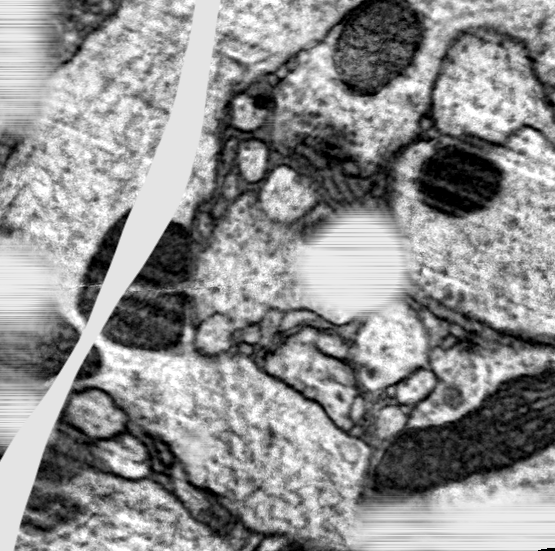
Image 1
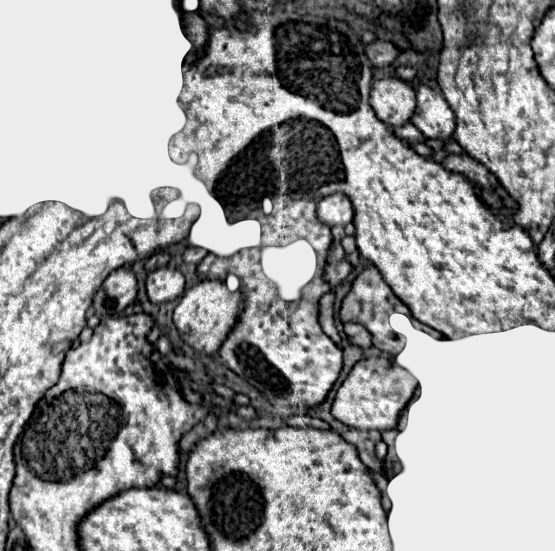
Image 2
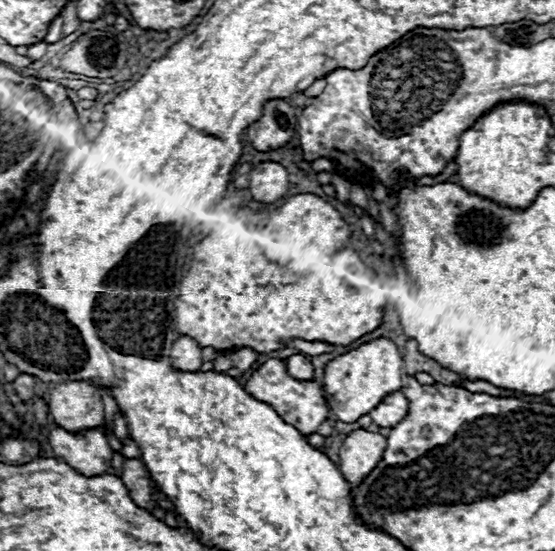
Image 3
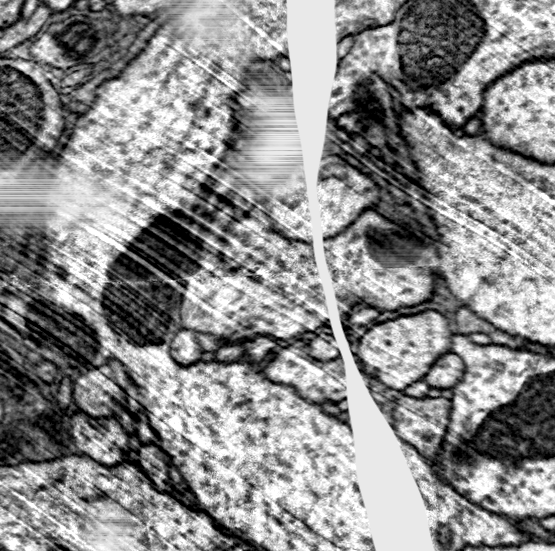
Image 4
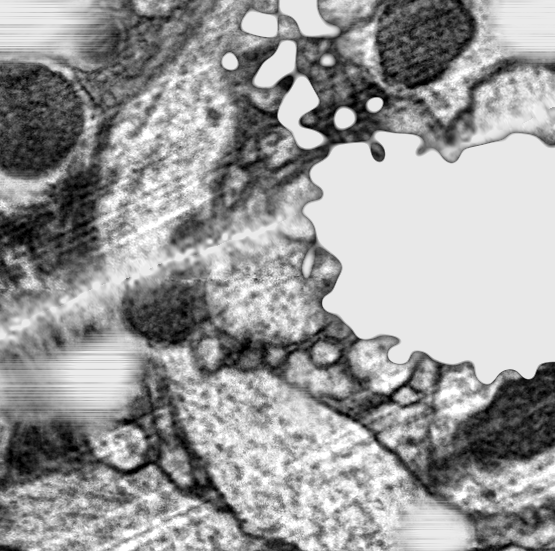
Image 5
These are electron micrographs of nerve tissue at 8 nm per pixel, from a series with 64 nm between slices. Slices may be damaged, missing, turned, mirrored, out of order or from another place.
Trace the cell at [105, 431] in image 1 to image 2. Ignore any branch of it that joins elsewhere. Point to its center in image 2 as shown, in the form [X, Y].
[393, 101]

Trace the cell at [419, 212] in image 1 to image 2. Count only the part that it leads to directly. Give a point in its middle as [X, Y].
[301, 536]

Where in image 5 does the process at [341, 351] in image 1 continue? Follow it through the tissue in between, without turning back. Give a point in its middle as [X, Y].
[323, 354]

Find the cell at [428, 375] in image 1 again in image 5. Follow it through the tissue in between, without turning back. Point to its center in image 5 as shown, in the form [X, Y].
[427, 372]

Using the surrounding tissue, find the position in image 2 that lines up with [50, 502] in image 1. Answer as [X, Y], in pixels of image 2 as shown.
[463, 36]

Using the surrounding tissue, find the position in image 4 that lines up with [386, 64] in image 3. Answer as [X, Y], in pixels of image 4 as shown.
[410, 20]

